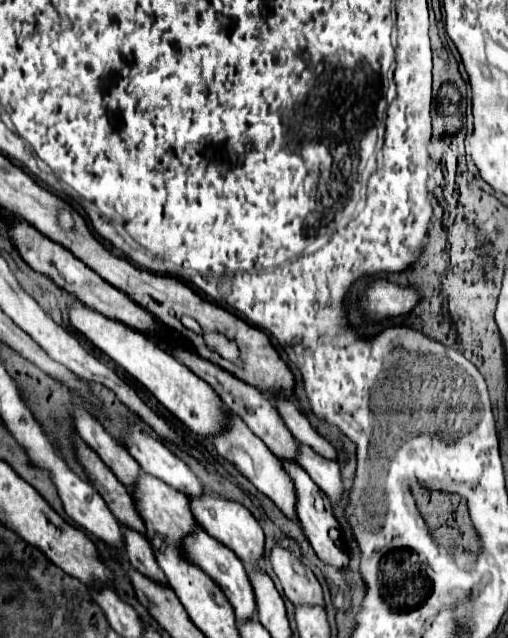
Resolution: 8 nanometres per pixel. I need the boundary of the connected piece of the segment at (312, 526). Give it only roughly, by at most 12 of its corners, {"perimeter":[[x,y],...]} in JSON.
{"perimeter":[[283,461],[297,493],[297,517],[317,557],[347,569],[329,537],[341,527],[329,497],[305,469]]}

